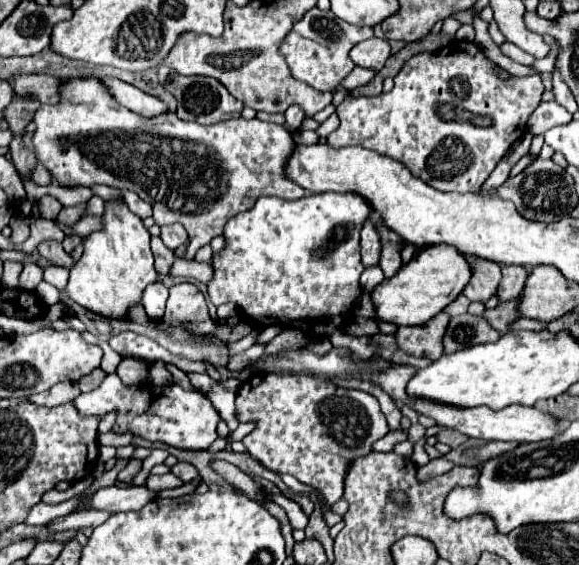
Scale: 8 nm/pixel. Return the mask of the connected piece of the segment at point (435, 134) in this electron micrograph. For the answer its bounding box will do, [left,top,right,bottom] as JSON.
[327,41,543,193]

